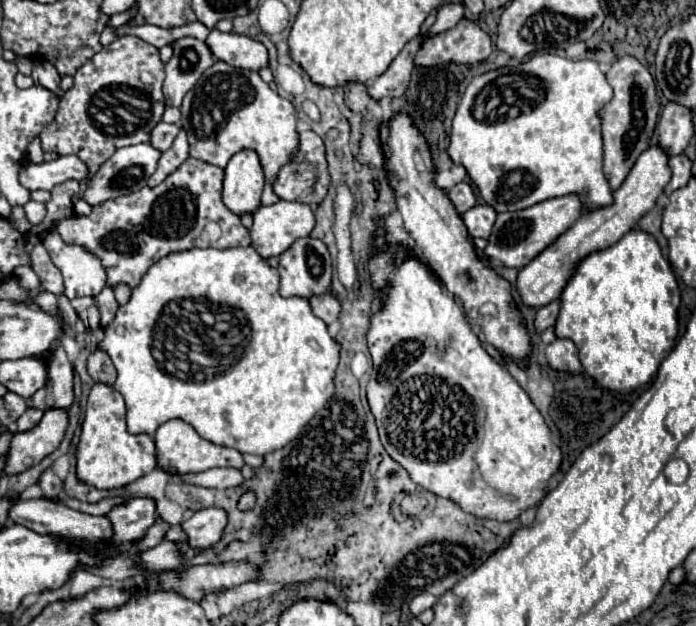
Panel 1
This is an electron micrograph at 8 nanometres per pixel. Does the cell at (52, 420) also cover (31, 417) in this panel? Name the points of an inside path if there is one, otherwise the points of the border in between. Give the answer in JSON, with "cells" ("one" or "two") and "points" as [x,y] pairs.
{"cells":"two","points":[[16,430],[18,432],[26,432],[26,430],[31,430],[34,426],[37,426],[44,415],[44,411]]}

